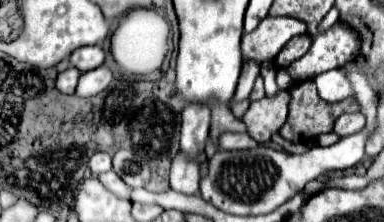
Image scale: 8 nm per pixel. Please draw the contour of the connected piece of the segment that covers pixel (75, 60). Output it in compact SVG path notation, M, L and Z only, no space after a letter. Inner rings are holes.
M83 46L71 54L71 64L81 72L93 70L105 62L105 52L101 46Z

